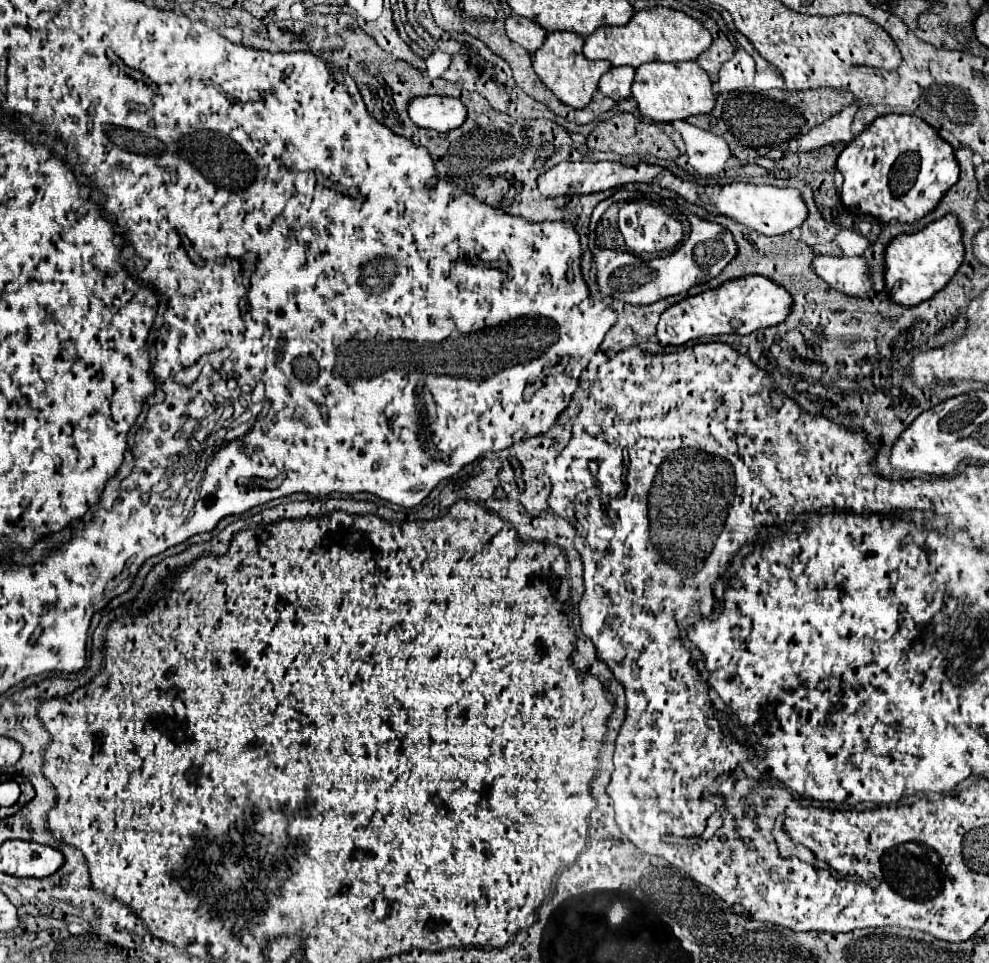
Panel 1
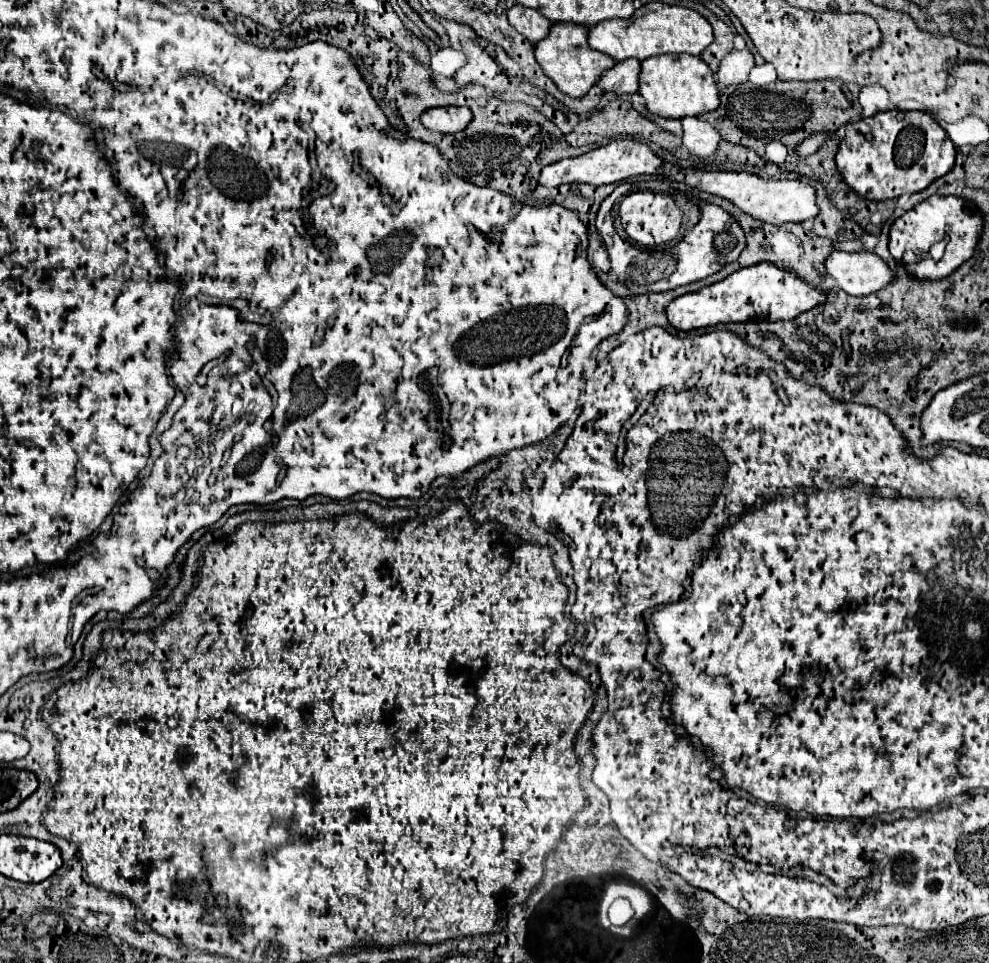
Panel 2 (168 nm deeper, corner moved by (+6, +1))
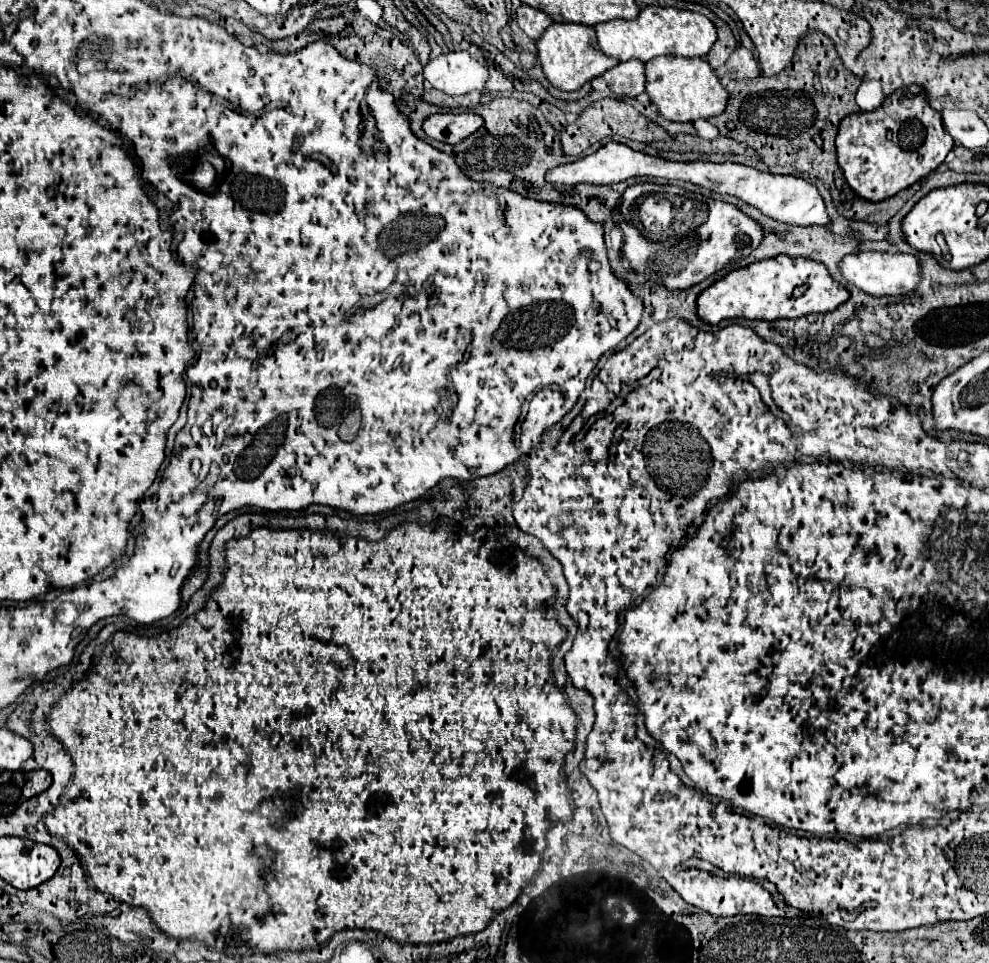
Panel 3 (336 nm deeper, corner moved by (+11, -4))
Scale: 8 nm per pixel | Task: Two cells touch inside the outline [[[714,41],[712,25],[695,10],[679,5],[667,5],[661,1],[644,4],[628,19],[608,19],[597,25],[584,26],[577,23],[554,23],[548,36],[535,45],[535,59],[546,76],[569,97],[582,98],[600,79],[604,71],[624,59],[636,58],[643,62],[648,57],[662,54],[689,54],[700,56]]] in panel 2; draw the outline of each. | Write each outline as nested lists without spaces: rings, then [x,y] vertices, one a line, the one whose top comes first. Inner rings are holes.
[[[661,1],[644,4],[628,19],[608,19],[589,26],[588,43],[591,49],[606,53],[613,60],[636,58],[643,62],[648,57],[662,54],[700,56],[714,41],[712,25],[695,10]]]
[[[554,23],[548,36],[535,45],[535,59],[546,76],[569,97],[582,98],[600,79],[604,71],[610,69],[617,61],[612,57],[591,49],[588,43],[589,26],[577,23]]]

